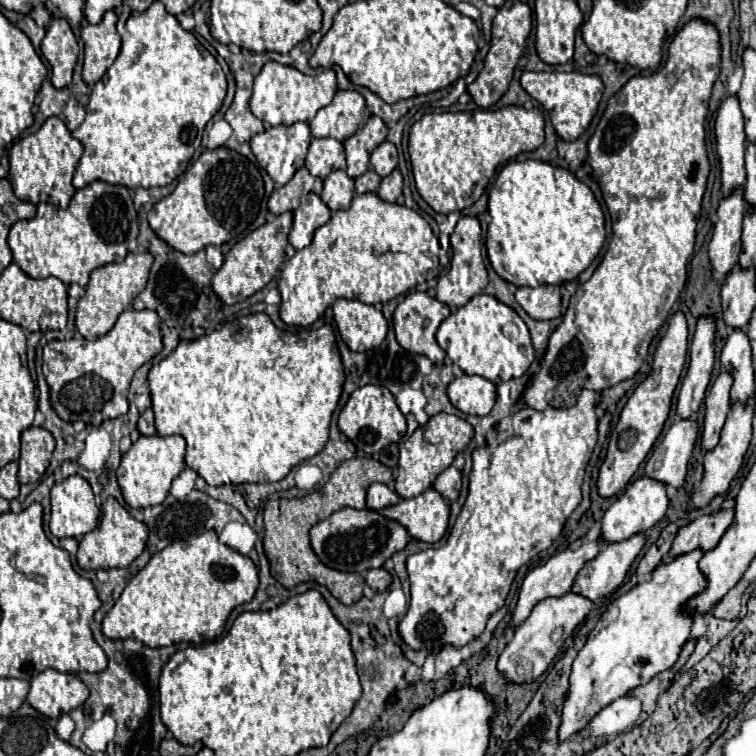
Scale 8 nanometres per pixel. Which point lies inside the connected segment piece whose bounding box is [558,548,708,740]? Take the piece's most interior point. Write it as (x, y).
(641, 634)

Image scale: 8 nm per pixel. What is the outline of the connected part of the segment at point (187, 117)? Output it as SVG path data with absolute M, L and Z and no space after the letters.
M154 2L138 16L132 14L125 28L116 62L96 82L86 108L86 118L72 132L72 136L84 146L72 182L74 188L86 188L96 180L122 184L130 190L168 186L186 170L190 158L200 148L204 126L220 110L226 96L226 76L222 66L192 32L184 30L178 20L164 10L162 2Z

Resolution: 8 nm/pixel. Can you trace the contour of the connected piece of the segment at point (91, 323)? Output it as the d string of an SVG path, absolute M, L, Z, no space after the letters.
M130 252L118 264L106 264L102 268L96 268L90 274L90 282L86 286L84 298L80 298L76 306L76 330L86 340L98 340L104 334L108 334L116 324L118 316L122 314L122 310L126 310L128 304L132 304L132 300L144 290L150 266L152 266L152 256L148 252L144 254Z

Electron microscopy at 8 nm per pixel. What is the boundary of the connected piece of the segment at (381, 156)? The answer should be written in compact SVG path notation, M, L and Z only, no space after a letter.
M382 142L370 156L370 164L378 176L388 176L398 164L398 152L392 142Z

